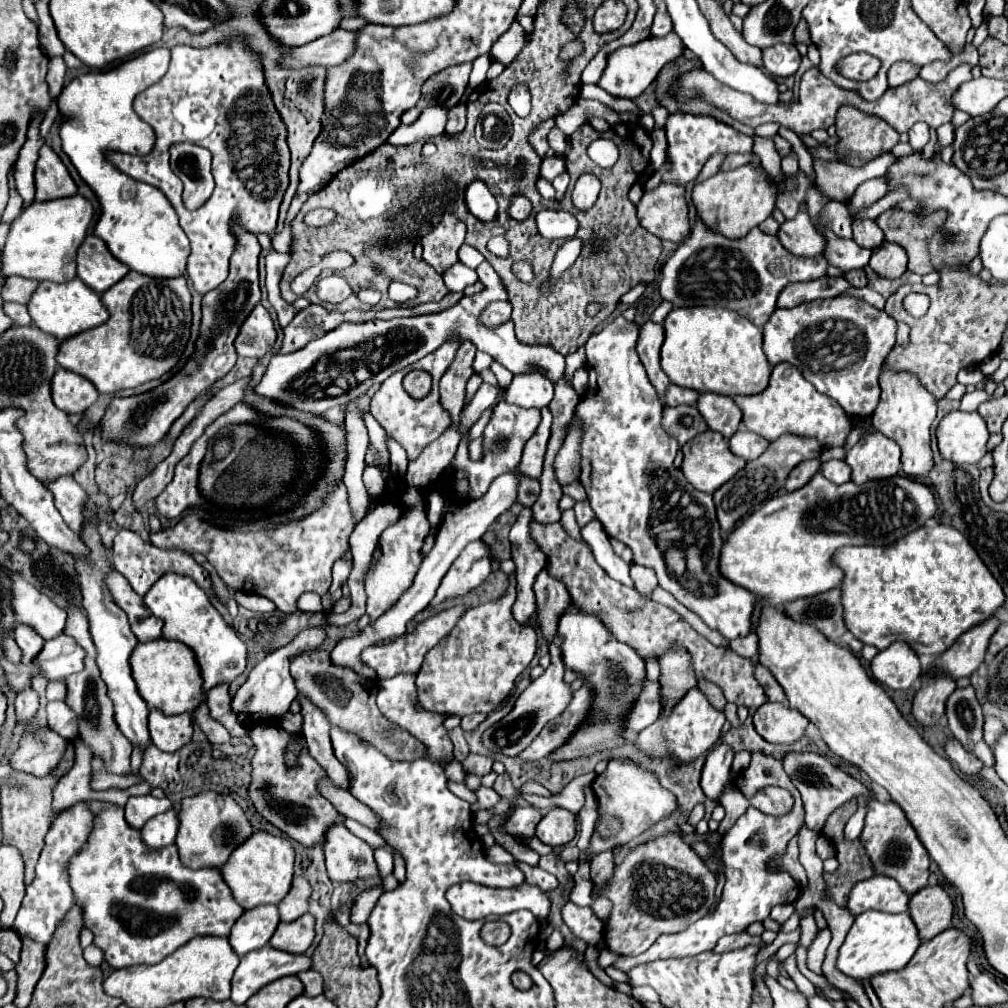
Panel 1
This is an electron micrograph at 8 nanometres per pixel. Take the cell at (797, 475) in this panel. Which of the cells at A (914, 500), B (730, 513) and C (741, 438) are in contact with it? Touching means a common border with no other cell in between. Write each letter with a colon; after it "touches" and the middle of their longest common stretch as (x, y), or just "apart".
A: touches (805, 483)
B: touches (795, 467)
C: apart

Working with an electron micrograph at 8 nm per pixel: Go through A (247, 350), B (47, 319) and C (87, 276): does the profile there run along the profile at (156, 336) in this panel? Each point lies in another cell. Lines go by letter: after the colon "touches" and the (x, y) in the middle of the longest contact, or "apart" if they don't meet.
A: apart
B: touches (96, 326)
C: touches (115, 283)

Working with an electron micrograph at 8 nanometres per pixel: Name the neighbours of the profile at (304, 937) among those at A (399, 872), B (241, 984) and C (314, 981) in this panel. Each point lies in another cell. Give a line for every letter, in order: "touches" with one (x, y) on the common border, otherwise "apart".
A: apart
B: touches (284, 950)
C: apart

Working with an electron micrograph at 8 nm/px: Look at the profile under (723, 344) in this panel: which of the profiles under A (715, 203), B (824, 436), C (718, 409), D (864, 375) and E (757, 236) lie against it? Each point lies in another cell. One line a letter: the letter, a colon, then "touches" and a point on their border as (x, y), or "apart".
A: apart
B: touches (758, 392)
C: touches (718, 393)
D: touches (763, 349)
E: touches (724, 307)

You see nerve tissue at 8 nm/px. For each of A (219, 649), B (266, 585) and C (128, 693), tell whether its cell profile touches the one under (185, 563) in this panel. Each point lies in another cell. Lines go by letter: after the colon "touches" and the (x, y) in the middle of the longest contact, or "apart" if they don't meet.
A: touches (179, 573)
B: touches (169, 547)
C: touches (110, 559)

